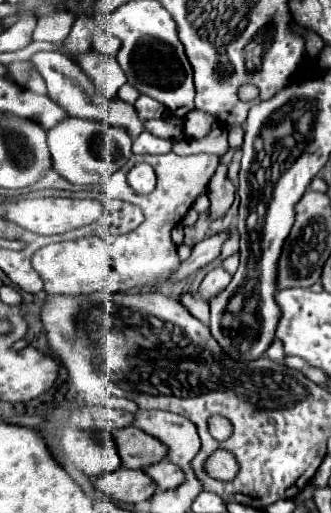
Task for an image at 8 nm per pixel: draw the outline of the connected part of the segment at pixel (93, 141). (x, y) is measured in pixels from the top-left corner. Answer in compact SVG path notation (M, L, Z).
M65 117L47 131L47 147L51 151L53 169L71 183L101 183L113 175L131 157L131 135L125 127L115 127L105 121Z

